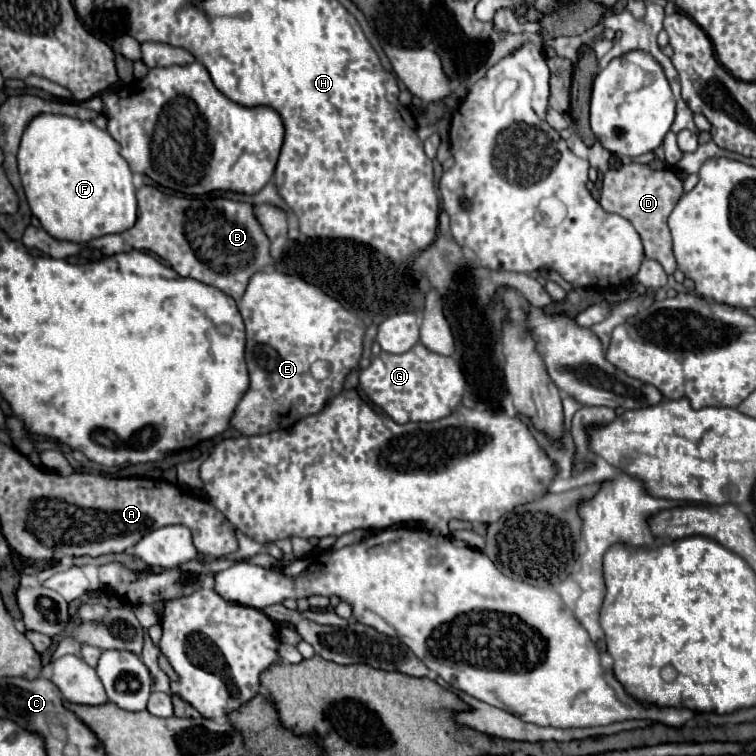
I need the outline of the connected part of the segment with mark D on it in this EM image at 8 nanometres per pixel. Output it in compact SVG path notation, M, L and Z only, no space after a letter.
M631 163L631 165L623 165L617 171L611 169L605 173L603 191L599 199L601 207L607 213L617 213L633 223L633 227L637 229L643 241L645 259L653 259L661 263L667 273L673 273L677 269L673 249L671 249L671 233L667 227L667 217L671 215L673 207L681 199L681 189L683 189L683 183L677 173L669 169L657 171L657 169L649 169L647 165Z

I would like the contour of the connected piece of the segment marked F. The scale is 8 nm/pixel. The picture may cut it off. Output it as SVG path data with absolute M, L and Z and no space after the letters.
M43 113L27 125L17 159L31 213L51 237L87 243L135 225L133 173L119 155L119 143L107 131L95 127L93 121Z

